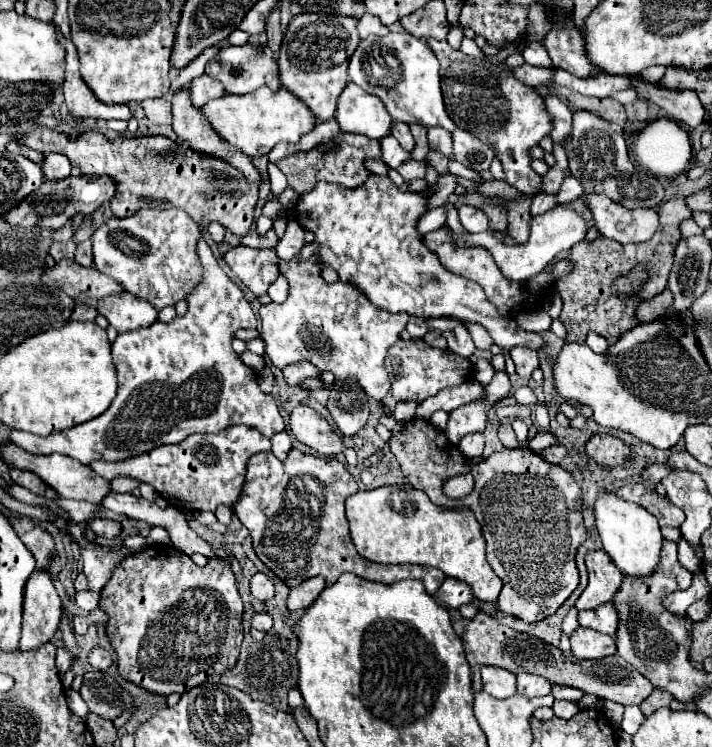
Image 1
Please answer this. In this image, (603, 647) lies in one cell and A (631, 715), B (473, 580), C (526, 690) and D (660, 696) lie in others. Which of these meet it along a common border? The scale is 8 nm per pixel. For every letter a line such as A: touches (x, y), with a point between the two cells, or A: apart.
A: apart
B: apart
C: apart
D: apart

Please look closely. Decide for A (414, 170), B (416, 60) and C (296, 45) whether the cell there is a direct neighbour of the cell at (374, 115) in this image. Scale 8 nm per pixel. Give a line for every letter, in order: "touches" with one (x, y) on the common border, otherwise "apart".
A: apart
B: touches (373, 95)
C: touches (338, 97)

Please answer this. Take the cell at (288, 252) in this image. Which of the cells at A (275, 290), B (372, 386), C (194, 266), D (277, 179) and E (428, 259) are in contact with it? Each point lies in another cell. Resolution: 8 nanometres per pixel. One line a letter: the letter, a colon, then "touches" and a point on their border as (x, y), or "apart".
A: apart
B: touches (288, 259)
C: apart
D: apart
E: touches (300, 225)

